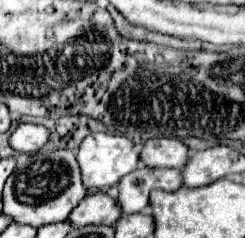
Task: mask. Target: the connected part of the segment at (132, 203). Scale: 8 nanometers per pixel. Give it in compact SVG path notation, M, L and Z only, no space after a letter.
M136 168L118 182L118 206L122 214L136 214L148 208L148 194L154 188L174 192L182 186L182 172L172 168Z

